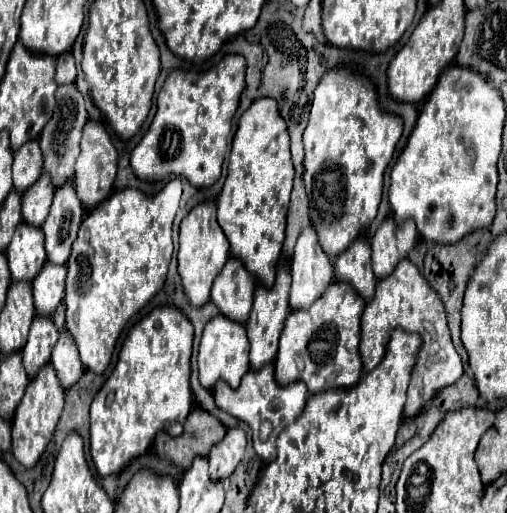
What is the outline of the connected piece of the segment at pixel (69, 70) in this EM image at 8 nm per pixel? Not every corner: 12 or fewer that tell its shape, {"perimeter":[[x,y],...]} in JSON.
{"perimeter":[[72,52],[56,58],[56,82],[72,84],[76,64]]}

